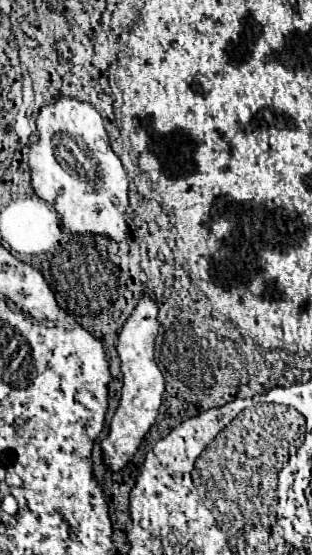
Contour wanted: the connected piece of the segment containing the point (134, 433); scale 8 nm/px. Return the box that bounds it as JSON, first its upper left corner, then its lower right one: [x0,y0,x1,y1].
[101,293,165,471]

